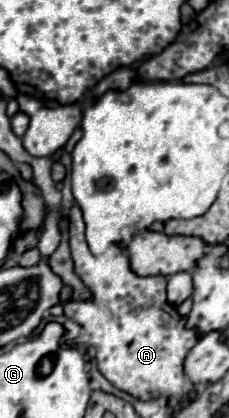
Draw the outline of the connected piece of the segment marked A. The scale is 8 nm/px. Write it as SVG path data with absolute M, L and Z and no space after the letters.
M73 206L69 210L69 246L75 264L75 274L83 280L87 290L91 292L91 300L71 300L65 304L65 316L77 322L83 330L75 344L93 346L97 352L99 372L119 390L125 390L141 400L157 398L165 394L167 398L179 396L185 384L183 362L191 348L197 344L197 334L191 328L185 328L187 316L179 316L177 306L167 302L167 278L165 276L147 276L141 278L131 272L127 250L119 244L111 244L103 256L93 256L85 242L85 220L81 216L81 208Z

